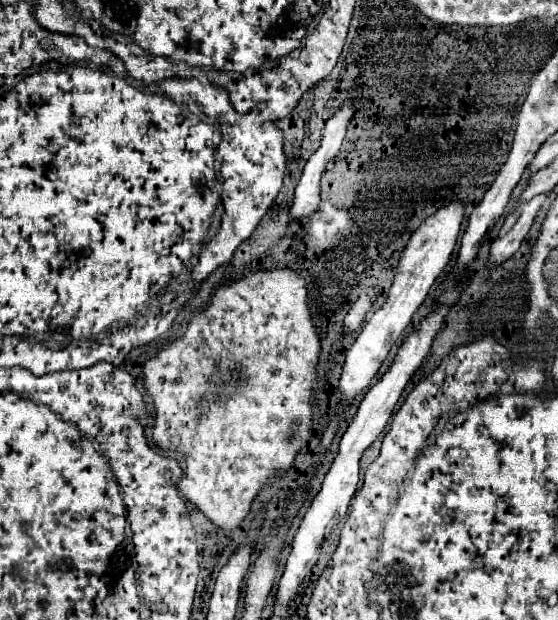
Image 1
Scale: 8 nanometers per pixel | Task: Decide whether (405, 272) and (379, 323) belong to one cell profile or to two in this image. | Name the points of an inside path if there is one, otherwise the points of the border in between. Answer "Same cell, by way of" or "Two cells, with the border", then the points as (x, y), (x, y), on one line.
Same cell, by way of (398, 300)

